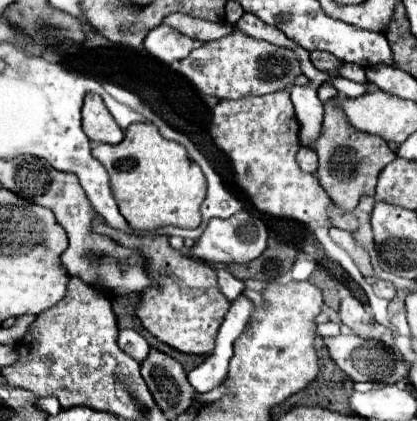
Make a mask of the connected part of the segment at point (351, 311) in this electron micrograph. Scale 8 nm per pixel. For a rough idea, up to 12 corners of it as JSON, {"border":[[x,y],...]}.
{"border":[[353,295],[341,301],[339,319],[363,339],[393,347],[391,329],[377,323]]}

